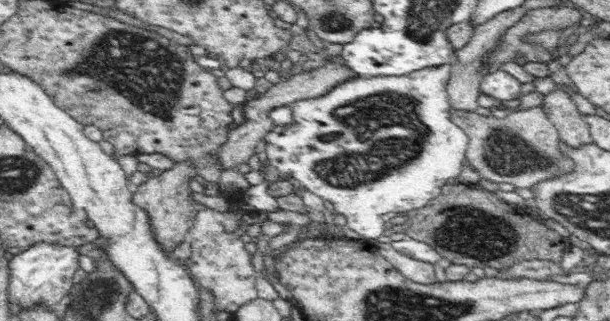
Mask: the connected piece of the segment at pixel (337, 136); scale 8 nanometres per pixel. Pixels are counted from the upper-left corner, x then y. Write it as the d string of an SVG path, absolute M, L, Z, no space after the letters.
M438 66L438 68L424 68L414 70L402 76L378 76L360 77L344 80L342 84L334 86L324 96L314 97L308 100L300 100L290 104L295 124L290 127L275 126L274 131L264 136L266 141L264 151L269 160L269 166L273 167L284 178L296 178L298 184L320 198L331 202L335 208L335 214L342 214L346 218L348 228L361 232L372 233L384 232L378 228L386 228L388 220L392 220L396 214L424 208L428 206L428 200L434 196L439 187L446 185L450 178L456 178L461 171L465 160L465 152L469 143L468 136L450 121L450 101L447 96L446 85L451 74L451 66Z

